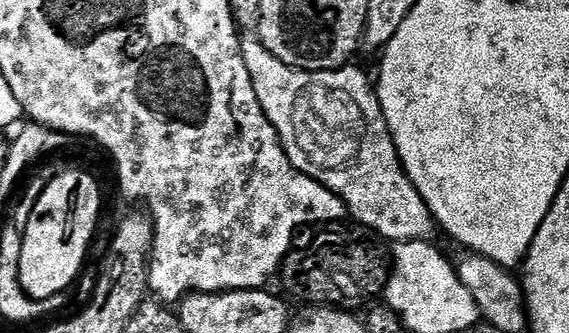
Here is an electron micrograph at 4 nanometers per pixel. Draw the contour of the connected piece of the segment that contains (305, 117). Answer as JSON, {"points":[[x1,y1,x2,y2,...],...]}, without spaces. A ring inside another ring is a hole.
{"points":[[252,33,241,38,240,48,254,85,254,93,258,97,258,105,262,105,270,125,274,125,286,157,290,157,295,171,301,171,306,177,330,189,330,193,344,202,347,214,353,215,356,218,353,220,359,226,389,244,428,241,433,238,432,234,437,234,436,220,404,171,373,80,368,80,366,72,359,71,356,65,340,67,337,71,297,71,278,61,278,57,271,55]]}

